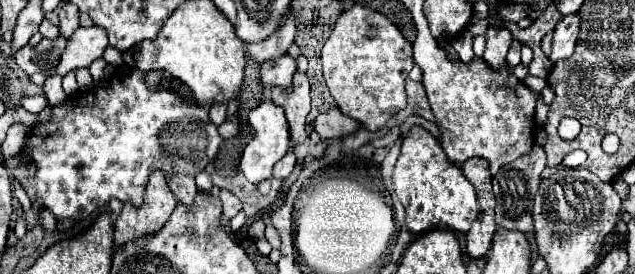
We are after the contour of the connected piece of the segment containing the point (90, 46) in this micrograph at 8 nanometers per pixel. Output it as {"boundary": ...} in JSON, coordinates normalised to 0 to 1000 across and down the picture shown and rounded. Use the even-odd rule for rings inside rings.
{"boundary":[[[156,95],[124,102],[115,124],[115,139],[109,139],[106,182],[99,190],[93,241],[87,255],[80,255],[80,270],[102,277],[112,255],[134,248],[146,219],[159,212],[169,168],[172,168],[172,146],[169,146],[169,117],[162,102],[156,102]]]}

